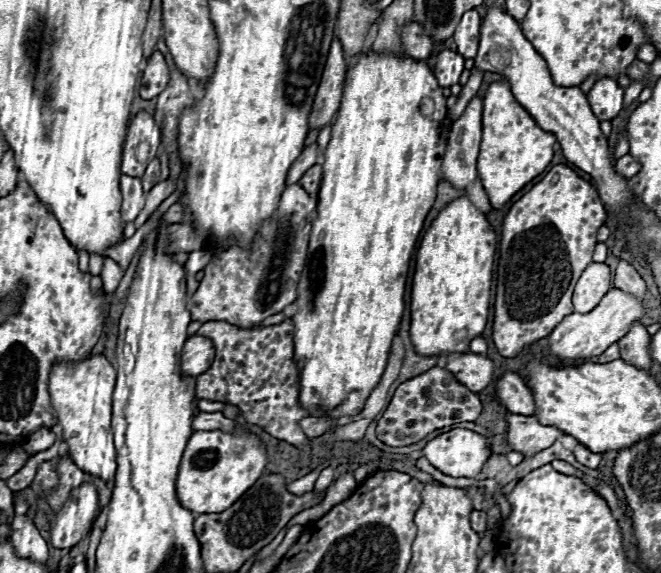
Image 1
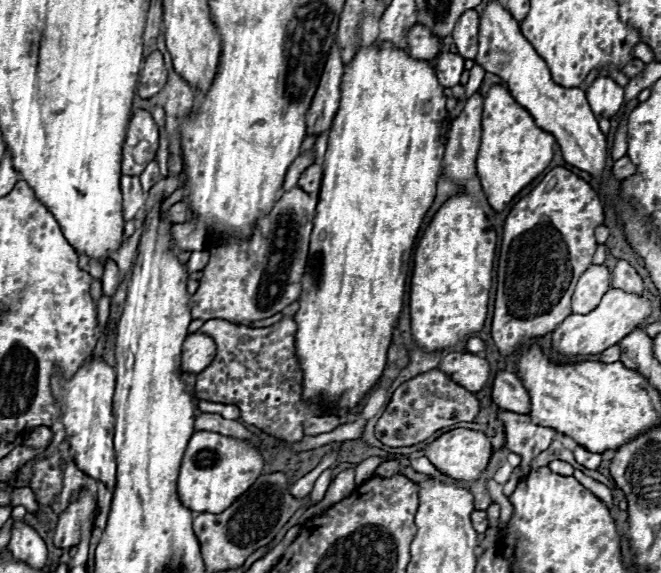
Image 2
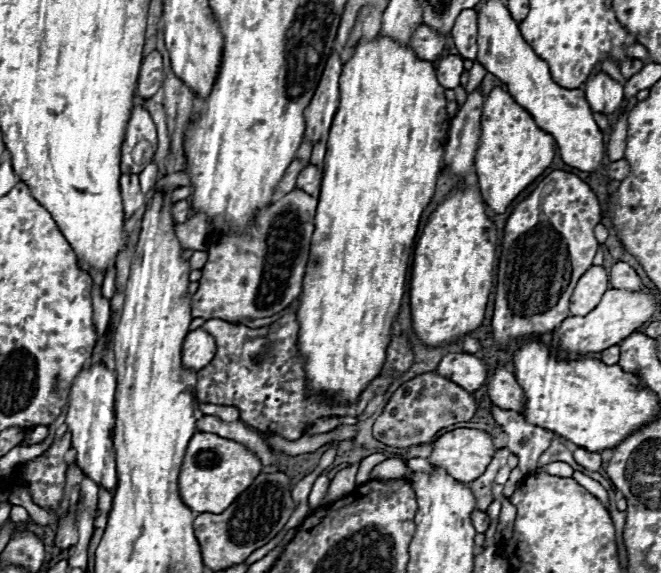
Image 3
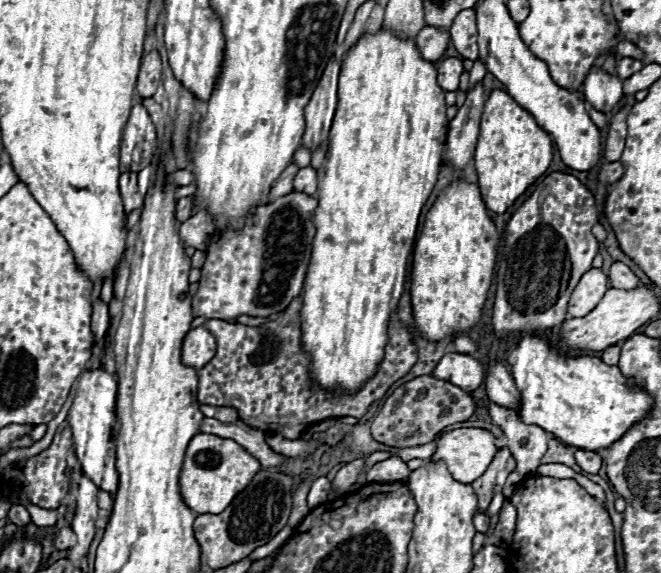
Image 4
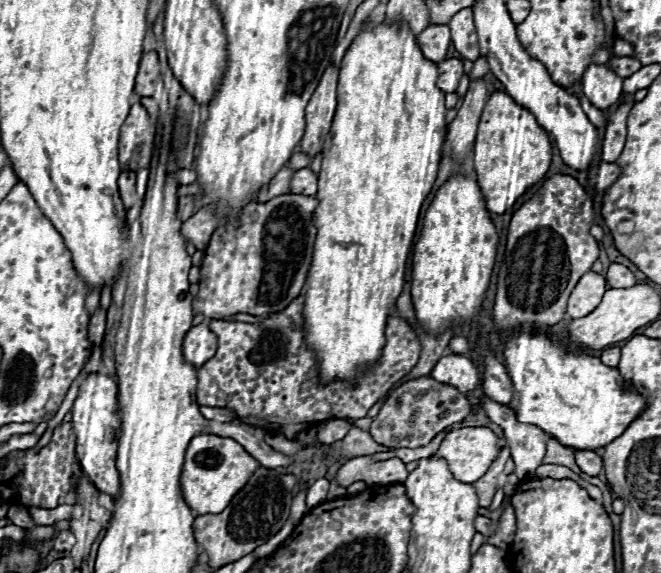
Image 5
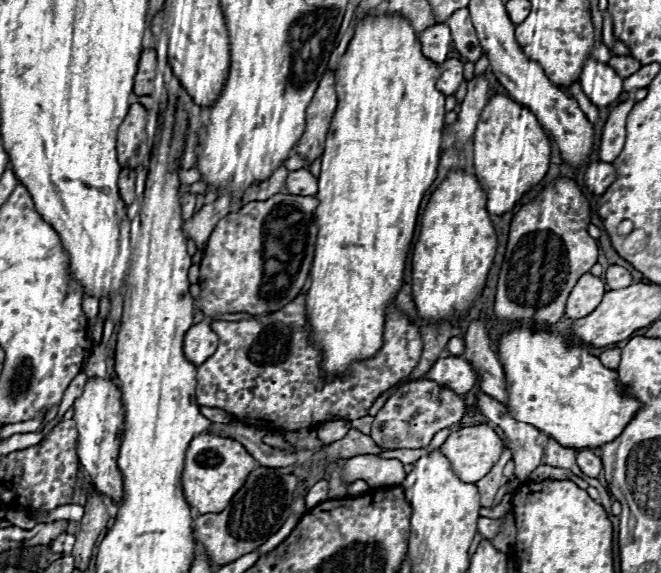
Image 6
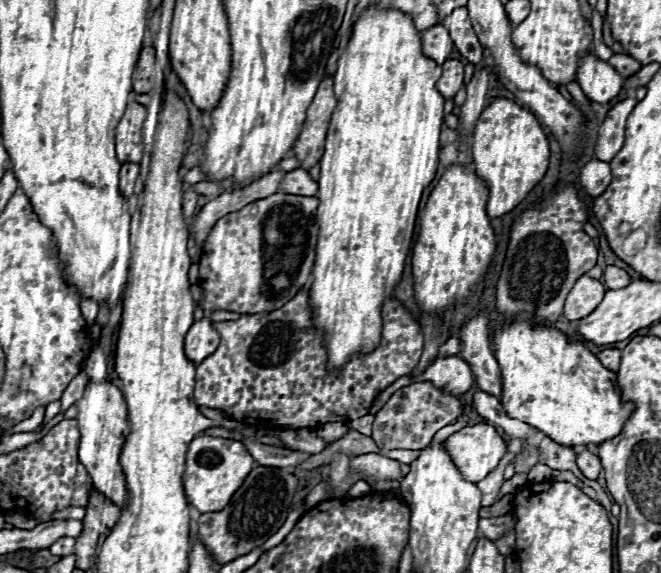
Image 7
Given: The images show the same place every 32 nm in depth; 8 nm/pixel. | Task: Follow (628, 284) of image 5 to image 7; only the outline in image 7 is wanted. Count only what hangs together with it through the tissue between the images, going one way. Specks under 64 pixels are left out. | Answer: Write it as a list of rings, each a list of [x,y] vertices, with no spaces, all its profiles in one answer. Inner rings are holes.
[[[608,266],[604,270],[604,286],[608,290],[618,290],[630,284],[630,274],[618,266]]]

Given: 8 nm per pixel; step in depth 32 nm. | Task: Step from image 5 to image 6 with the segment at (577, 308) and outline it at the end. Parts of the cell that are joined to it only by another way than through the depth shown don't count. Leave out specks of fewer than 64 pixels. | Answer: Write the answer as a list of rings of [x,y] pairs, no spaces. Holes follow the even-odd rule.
[[[584,274],[578,284],[574,286],[572,294],[568,296],[568,302],[566,302],[566,316],[570,320],[576,320],[576,318],[584,318],[588,316],[600,302],[602,302],[602,296],[606,292],[606,284],[602,280],[602,276],[594,276],[594,274]]]

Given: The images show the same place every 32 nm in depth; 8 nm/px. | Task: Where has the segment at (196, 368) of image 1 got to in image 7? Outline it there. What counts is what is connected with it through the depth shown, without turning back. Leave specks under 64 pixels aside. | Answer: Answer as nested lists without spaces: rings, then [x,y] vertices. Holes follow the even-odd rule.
[[[202,318],[194,322],[184,340],[184,350],[186,350],[188,360],[192,360],[194,364],[200,364],[204,358],[208,358],[208,354],[216,350],[218,342],[220,342],[220,336],[212,328],[210,318]]]

